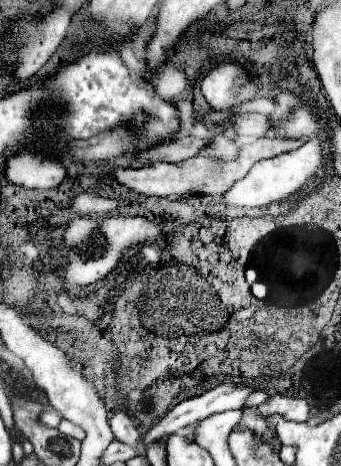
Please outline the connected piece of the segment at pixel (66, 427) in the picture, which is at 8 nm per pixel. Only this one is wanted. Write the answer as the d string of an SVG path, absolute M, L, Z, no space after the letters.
M62 419L62 421L60 422L58 430L62 434L78 439L80 441L82 441L85 438L85 432L79 426L65 419Z

